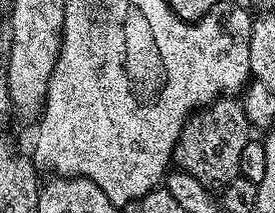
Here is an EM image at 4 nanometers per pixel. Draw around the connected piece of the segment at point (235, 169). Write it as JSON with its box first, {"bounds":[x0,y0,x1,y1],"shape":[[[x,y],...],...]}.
{"bounds":[173,99,253,191],"shape":[[[220,99],[212,101],[206,109],[200,109],[187,118],[185,127],[179,136],[179,142],[175,144],[173,161],[182,172],[193,175],[204,185],[206,189],[221,191],[234,177],[239,176],[239,164],[241,163],[241,151],[253,140],[253,130],[249,119],[245,119],[243,106],[235,99]]]}

